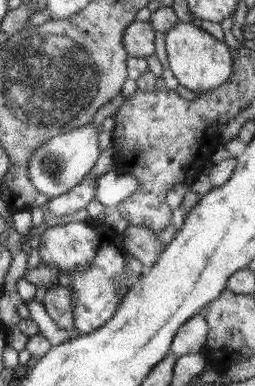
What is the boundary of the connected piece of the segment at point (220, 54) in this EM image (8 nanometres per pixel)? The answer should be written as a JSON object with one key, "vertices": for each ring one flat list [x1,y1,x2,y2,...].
{"vertices":[[179,21,165,33,165,48,169,57,169,71,178,82,194,92,204,92,225,83,232,73,234,61,230,49,214,35,196,25]]}

